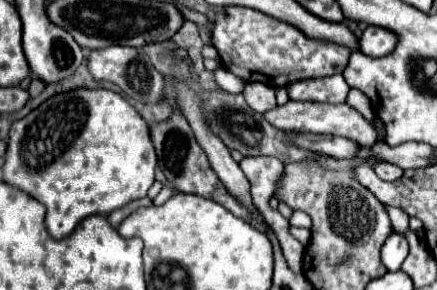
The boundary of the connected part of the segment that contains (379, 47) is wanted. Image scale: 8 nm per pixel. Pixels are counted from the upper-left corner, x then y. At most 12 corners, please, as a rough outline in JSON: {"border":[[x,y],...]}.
{"border":[[367,26],[359,38],[361,52],[387,56],[397,44],[395,34]]}

